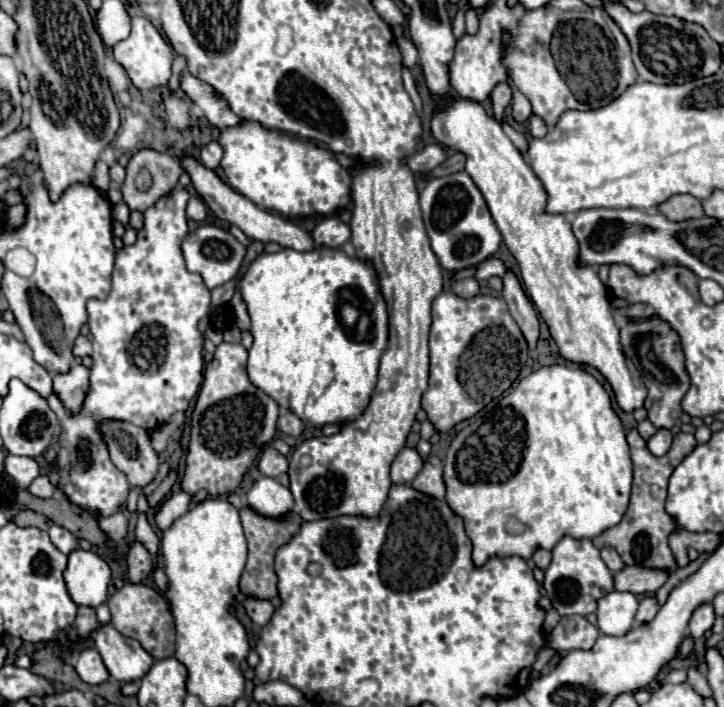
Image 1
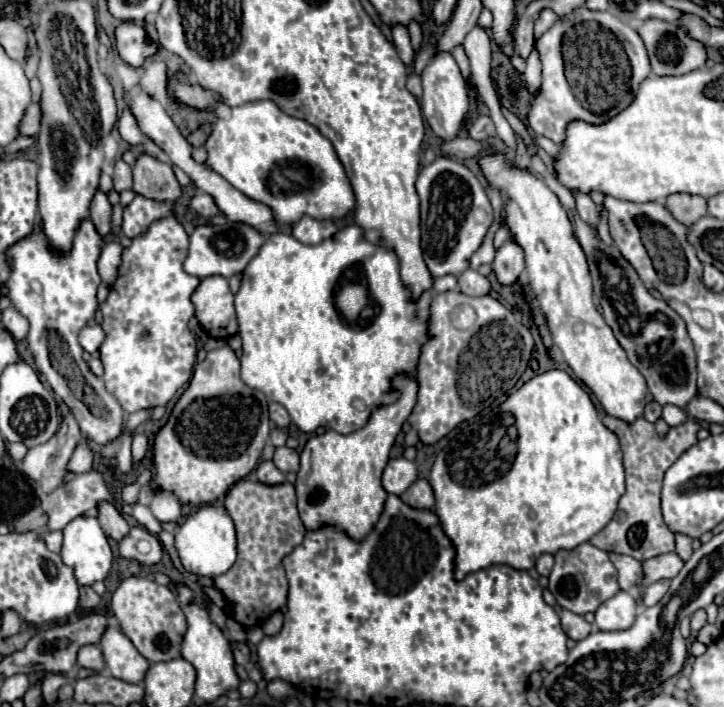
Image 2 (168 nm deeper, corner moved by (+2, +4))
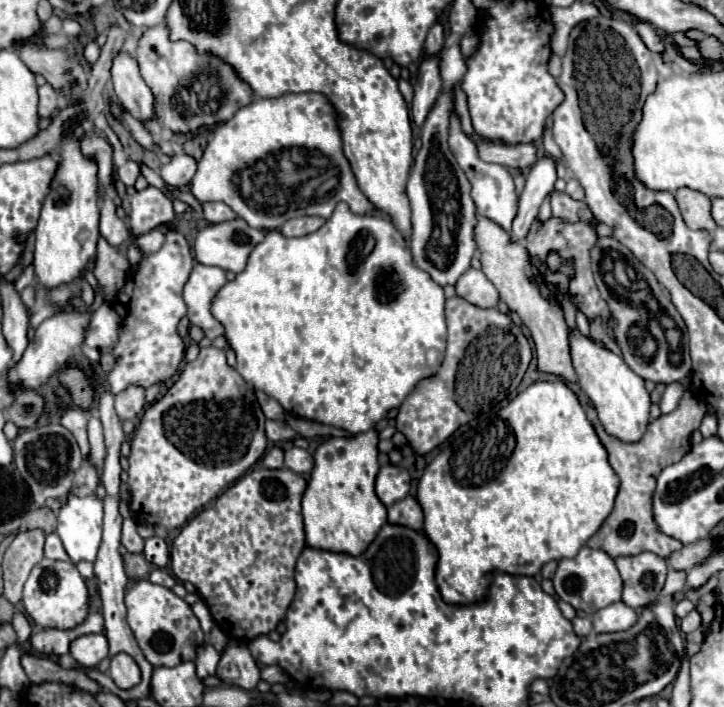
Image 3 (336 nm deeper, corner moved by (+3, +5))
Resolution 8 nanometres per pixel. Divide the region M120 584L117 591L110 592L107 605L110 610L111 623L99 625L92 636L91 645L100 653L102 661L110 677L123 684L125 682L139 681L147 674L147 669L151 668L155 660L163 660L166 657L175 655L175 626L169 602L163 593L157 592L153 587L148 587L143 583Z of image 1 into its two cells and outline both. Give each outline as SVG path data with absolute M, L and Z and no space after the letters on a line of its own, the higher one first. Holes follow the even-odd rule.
M143 583L120 584L117 591L110 592L107 605L111 623L123 636L134 639L145 648L155 660L163 660L175 655L175 626L169 602L163 593Z
M112 623L99 625L91 645L100 653L110 677L121 684L142 679L155 661L139 642L123 636Z

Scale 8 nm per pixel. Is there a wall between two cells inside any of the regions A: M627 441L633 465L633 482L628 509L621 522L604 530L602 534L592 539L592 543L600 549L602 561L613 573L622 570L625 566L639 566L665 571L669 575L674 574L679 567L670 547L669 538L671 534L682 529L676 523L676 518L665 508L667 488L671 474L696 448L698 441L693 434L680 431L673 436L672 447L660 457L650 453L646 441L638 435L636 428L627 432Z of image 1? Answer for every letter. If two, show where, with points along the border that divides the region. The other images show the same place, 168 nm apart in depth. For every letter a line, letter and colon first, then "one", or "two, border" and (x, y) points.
A: two, border (600, 549), (605, 544), (609, 545), (619, 555), (619, 558), (625, 565)

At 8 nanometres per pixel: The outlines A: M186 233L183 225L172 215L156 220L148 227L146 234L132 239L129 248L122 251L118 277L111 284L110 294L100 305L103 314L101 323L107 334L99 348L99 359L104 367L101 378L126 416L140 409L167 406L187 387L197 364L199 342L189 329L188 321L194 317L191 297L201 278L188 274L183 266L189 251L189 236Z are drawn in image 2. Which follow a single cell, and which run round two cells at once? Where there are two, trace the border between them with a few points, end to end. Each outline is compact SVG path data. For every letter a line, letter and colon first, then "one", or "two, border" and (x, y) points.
A: one

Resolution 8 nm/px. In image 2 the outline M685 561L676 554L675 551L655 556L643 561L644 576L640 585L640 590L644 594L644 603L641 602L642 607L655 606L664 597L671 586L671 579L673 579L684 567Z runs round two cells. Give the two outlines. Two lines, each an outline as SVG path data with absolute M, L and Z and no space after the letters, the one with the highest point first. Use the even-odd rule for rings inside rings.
M675 551L655 556L643 561L644 576L640 590L644 590L649 584L662 579L673 579L684 567L685 561Z
M671 579L657 580L657 582L649 584L649 586L645 587L645 589L641 592L644 594L644 603L641 602L641 606L655 606L656 603L660 602L660 599L667 594L670 586Z

